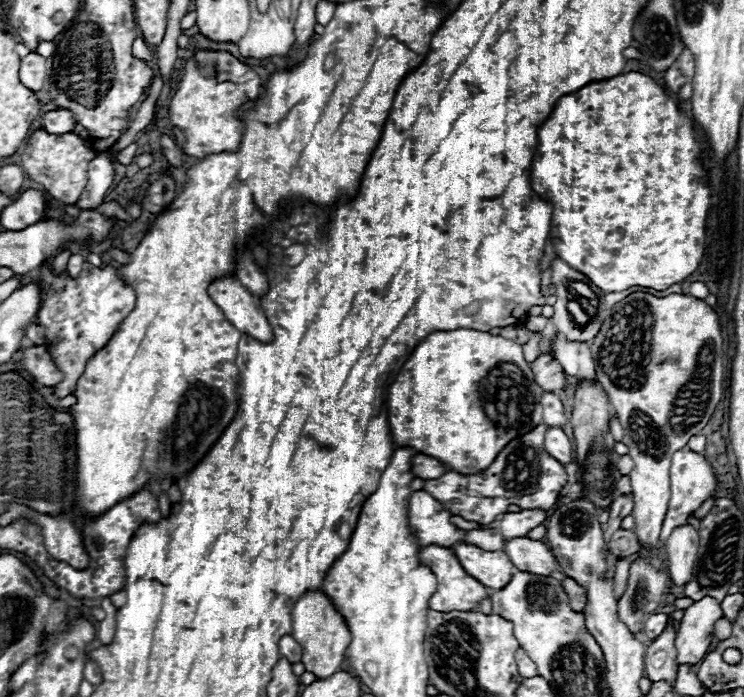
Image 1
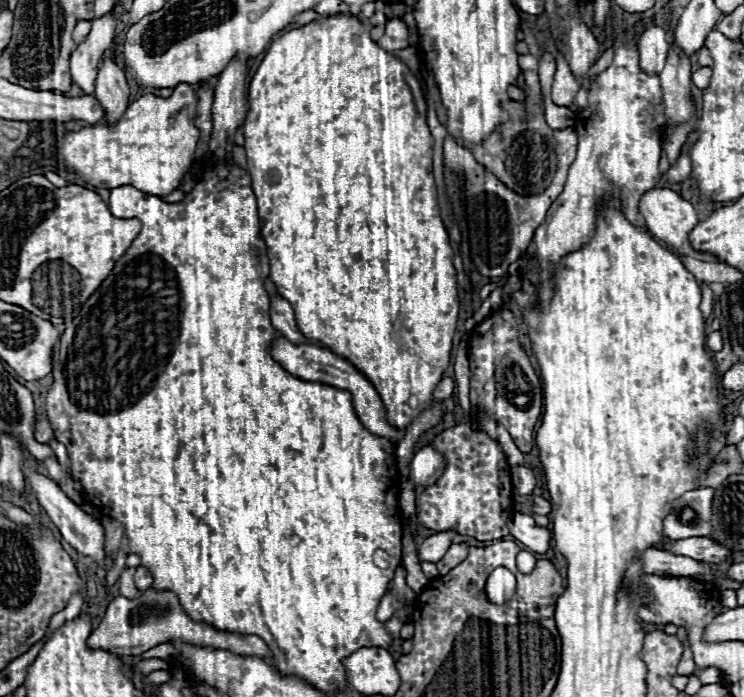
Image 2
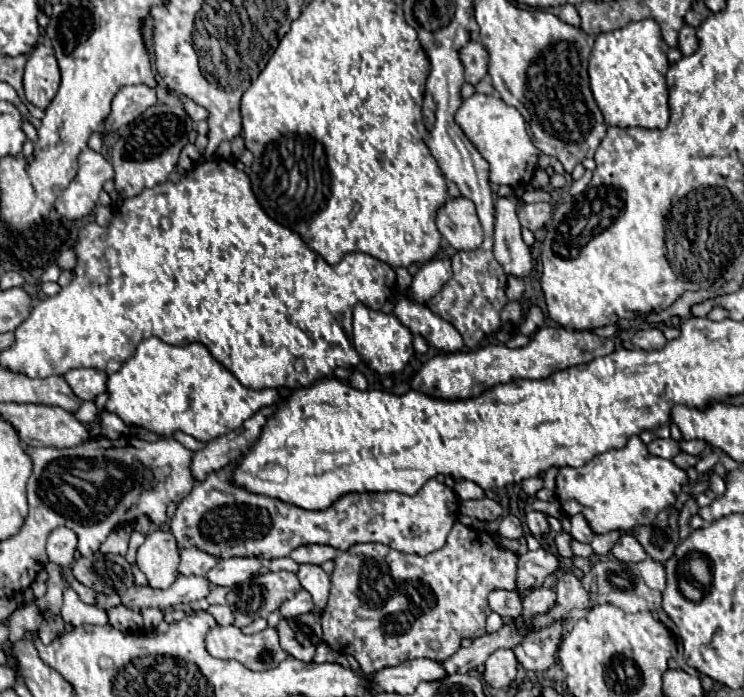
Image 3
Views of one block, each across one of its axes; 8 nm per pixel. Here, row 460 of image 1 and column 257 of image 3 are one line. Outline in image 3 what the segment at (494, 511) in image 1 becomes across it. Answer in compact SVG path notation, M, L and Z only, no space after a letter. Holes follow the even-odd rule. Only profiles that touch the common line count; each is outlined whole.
M234 462L208 474L206 480L196 482L192 492L178 504L176 516L170 520L178 548L198 546L216 558L254 556L260 560L274 560L288 556L294 548L304 544L330 544L338 550L348 550L354 544L380 542L400 552L426 556L446 544L446 536L458 518L458 496L434 478L430 478L414 496L400 492L350 492L340 496L326 510L304 510L236 486L232 482L236 468L238 464Z

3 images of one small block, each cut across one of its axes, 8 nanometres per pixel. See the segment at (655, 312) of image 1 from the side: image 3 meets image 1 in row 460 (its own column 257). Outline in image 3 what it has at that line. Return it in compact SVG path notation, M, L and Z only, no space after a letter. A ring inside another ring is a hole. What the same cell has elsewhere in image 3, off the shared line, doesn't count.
M234 624L224 628L216 626L206 636L206 648L214 658L232 658L250 670L270 670L286 658L274 628L266 628L258 634L242 634Z

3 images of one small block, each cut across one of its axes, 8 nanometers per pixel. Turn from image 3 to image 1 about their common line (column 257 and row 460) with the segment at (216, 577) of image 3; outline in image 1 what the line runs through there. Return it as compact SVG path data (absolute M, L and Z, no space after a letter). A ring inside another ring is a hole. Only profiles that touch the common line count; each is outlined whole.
M548 428L546 440L544 440L544 448L546 448L546 452L550 452L550 456L554 456L564 466L574 460L572 458L572 454L574 454L572 444L570 444L570 440L564 434L562 428Z

